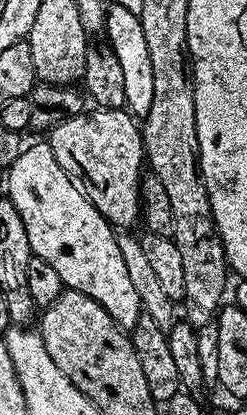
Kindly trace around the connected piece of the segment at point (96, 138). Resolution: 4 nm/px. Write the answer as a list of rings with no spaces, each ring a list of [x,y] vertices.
[[[101,108],[69,116],[47,133],[46,143],[54,150],[58,166],[76,183],[108,223],[128,230],[141,219],[141,181],[146,168],[144,138],[137,117],[124,108]]]

